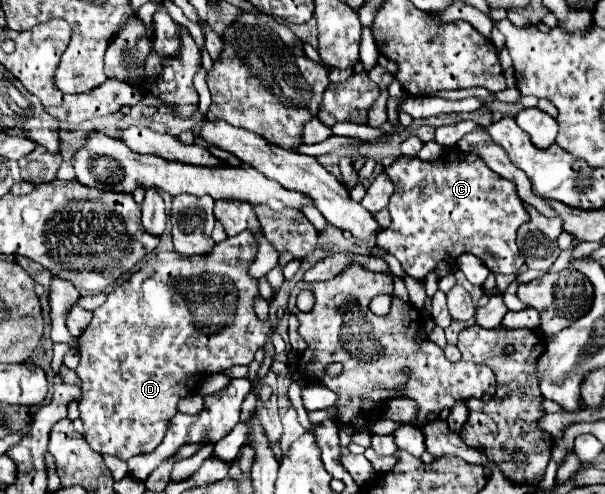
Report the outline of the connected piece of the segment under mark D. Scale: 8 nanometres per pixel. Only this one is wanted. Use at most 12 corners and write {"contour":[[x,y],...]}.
{"contour":[[251,232],[159,252],[79,336],[85,440],[153,452],[253,362]]}

